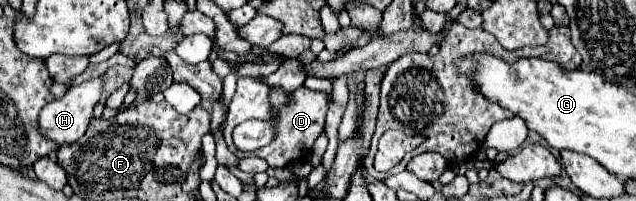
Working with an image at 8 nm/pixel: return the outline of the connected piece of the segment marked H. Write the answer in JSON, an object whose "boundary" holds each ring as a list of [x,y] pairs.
{"boundary":[[[101,78],[67,90],[63,98],[49,102],[39,114],[39,132],[57,146],[77,142],[93,118],[93,106],[101,96]]]}

